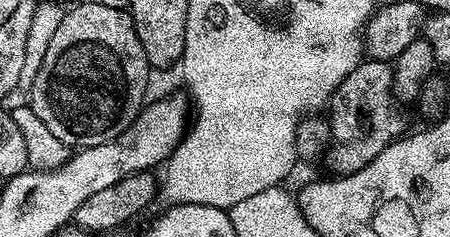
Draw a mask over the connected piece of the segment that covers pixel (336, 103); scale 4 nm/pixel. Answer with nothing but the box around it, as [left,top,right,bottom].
[327,58,406,176]

